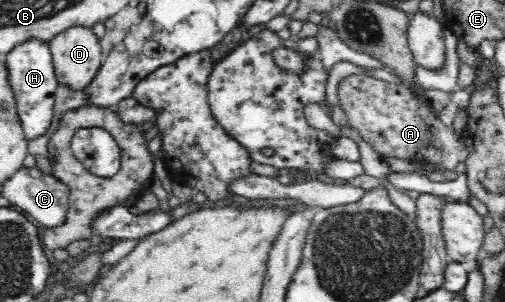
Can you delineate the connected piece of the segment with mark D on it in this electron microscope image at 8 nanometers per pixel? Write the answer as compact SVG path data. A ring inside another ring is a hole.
M92 27L66 28L50 43L57 82L82 90L95 78L100 69L103 52Z

